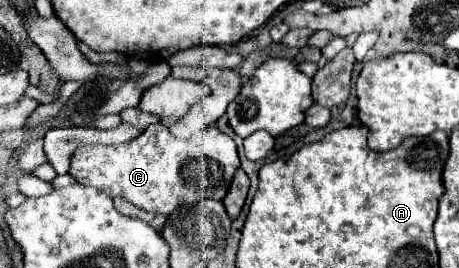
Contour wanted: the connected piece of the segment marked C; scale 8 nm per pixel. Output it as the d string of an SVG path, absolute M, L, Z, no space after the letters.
M152 124L132 142L116 146L82 146L74 152L70 174L84 186L98 188L108 196L122 196L138 208L170 214L182 204L204 198L222 200L240 168L236 144L216 126L204 128L188 140L170 134L166 126Z

